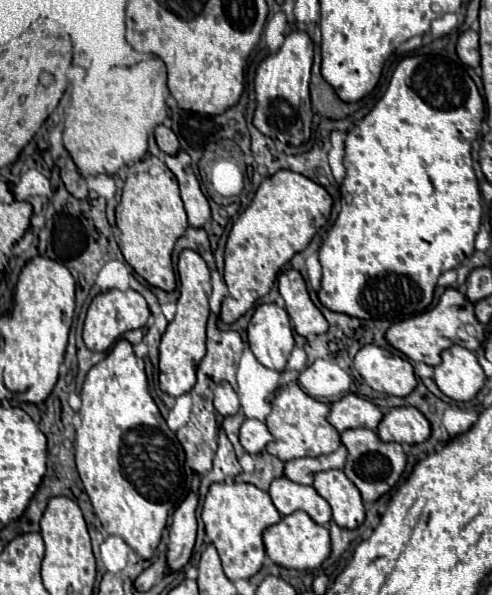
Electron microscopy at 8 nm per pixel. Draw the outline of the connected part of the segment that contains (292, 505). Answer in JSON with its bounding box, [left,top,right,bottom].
[269,476,331,524]

